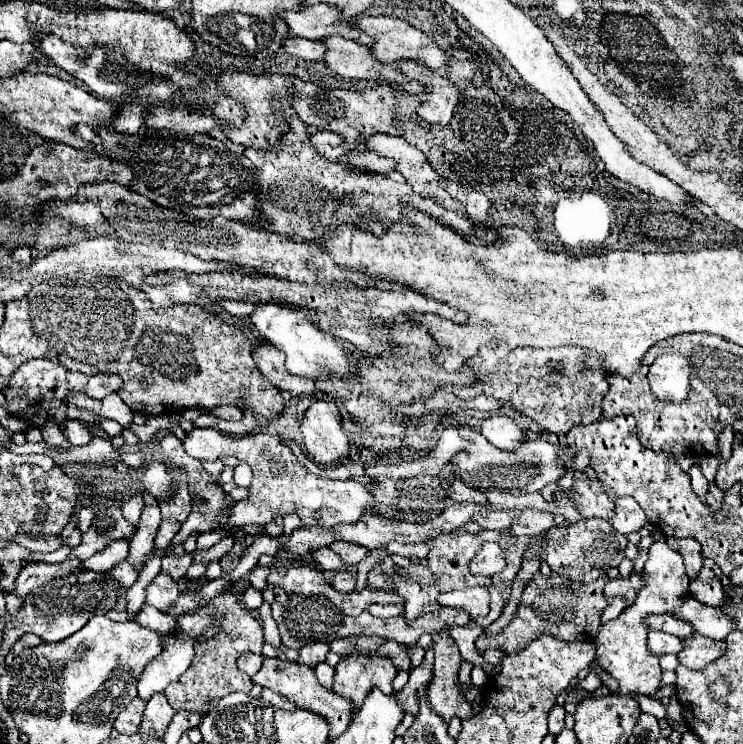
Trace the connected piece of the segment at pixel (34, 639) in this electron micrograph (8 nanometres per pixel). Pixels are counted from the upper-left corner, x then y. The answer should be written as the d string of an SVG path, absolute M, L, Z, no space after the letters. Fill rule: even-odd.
M25 634L25 636L21 636L21 638L15 642L15 646L11 648L11 652L21 652L23 648L37 646L37 644L41 644L41 638L39 638L39 636L35 636L35 634Z

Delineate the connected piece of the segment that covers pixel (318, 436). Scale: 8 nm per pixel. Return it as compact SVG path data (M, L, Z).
M327 402L327 412L317 404L307 408L301 420L301 432L305 450L317 464L335 464L349 452L347 436L341 428L341 414L335 402Z

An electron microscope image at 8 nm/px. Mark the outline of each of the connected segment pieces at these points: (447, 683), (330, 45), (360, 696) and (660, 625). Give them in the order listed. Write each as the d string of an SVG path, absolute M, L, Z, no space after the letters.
M433 634L433 680L429 688L431 708L449 722L451 718L471 718L471 704L457 690L457 670L461 655L457 644L445 634Z
M339 35L325 36L321 38L321 42L327 46L323 54L323 64L343 78L353 80L353 64L359 64L361 80L369 80L367 74L379 76L383 70L377 60L371 60L371 52L367 52L367 46L359 46L357 42L345 40Z
M353 652L343 656L335 666L333 692L345 698L351 698L353 710L357 712L363 706L363 700L373 688L379 688L383 694L393 694L393 678L397 668L387 658L373 658L363 652Z
M651 614L645 618L645 626L649 630L663 630L667 634L673 634L677 638L685 638L685 636L691 636L691 624L687 624L685 620L679 620L671 614Z

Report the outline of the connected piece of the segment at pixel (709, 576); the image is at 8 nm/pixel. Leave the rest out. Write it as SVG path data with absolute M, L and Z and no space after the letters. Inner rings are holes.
M701 568L697 578L689 582L689 592L695 600L713 608L721 608L721 604L725 602L721 579L715 576L713 570L709 568Z

